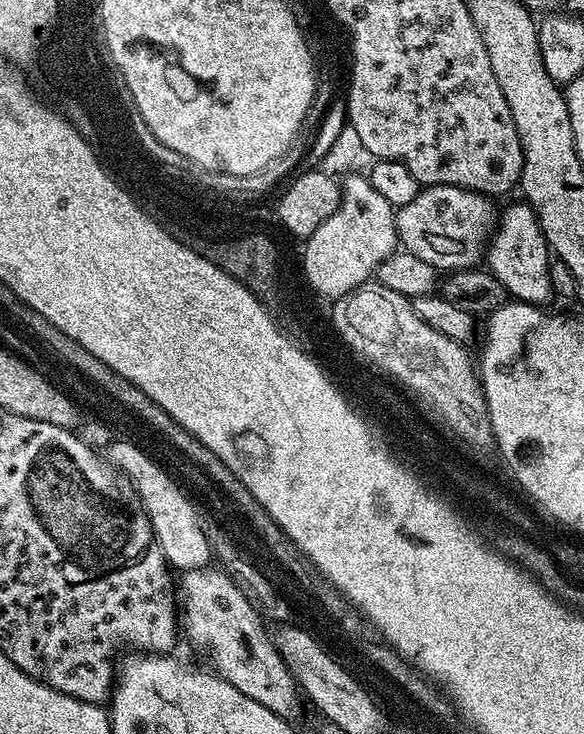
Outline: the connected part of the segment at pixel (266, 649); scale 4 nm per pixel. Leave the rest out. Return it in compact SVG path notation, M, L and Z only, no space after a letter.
M219 567L190 568L181 576L184 577L178 580L178 608L182 613L183 635L185 632L190 643L205 648L212 659L211 667L223 680L233 684L242 694L246 694L246 698L266 706L266 710L274 714L291 717L292 695L297 695L298 685L286 662L278 654L269 629L264 629L264 624L260 621L261 613L246 600L245 594L242 594L238 586Z

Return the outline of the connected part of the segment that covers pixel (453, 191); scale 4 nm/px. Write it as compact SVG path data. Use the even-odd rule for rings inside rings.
M445 184L427 185L413 202L395 211L397 241L403 251L421 258L437 271L473 267L479 263L486 242L487 203L489 201L483 193Z

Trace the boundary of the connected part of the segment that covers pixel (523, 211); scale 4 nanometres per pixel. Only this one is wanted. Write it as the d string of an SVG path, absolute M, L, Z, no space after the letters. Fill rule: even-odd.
M527 202L519 203L510 205L501 214L500 221L496 224L496 233L491 233L486 244L486 268L494 278L498 278L498 282L502 282L512 300L544 306L554 296L548 269L550 249L544 231L540 229L536 211Z

